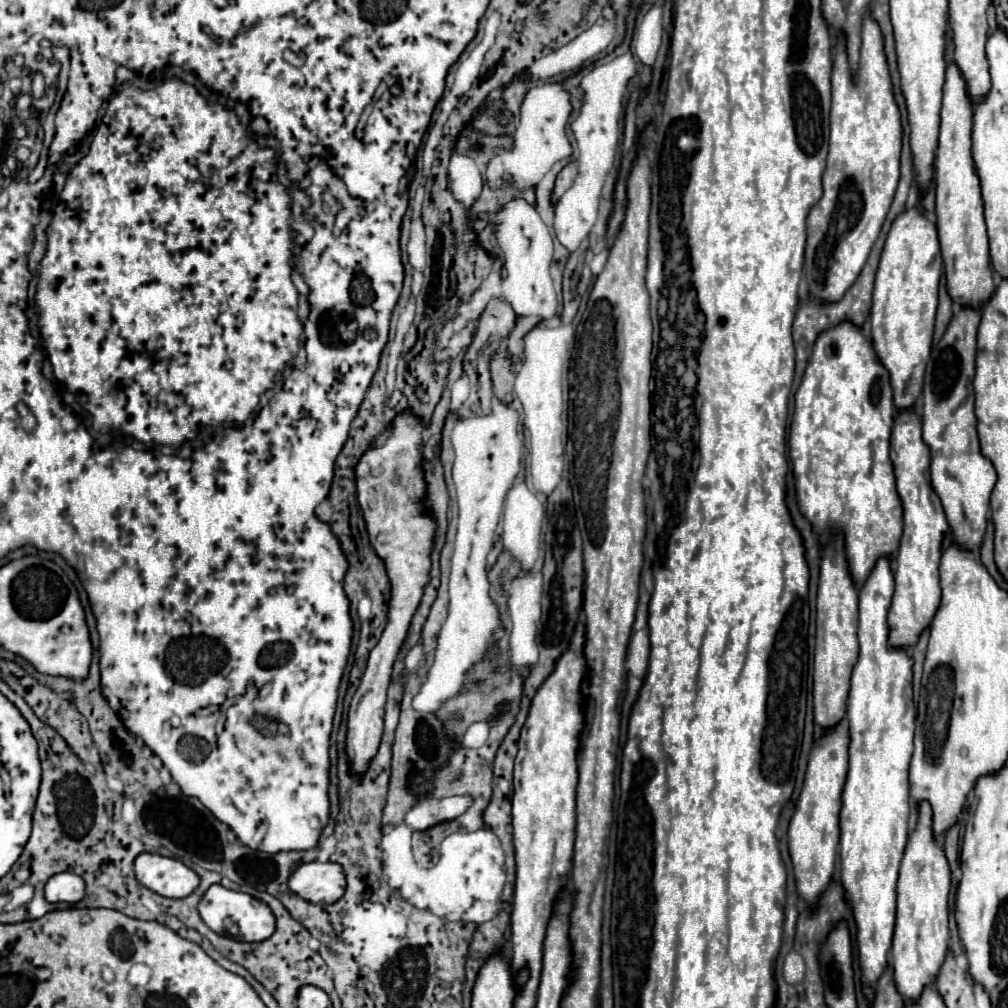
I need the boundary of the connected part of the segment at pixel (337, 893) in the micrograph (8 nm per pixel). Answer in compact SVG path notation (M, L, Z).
M309 862L289 876L289 888L307 902L333 904L345 892L345 874L335 862Z

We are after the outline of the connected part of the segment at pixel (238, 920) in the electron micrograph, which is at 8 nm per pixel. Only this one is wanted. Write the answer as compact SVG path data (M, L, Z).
M221 884L209 886L209 890L203 894L199 902L199 914L201 914L201 920L213 932L231 936L241 942L261 942L261 940L267 940L275 932L275 916L263 900L257 900L243 892L227 890Z

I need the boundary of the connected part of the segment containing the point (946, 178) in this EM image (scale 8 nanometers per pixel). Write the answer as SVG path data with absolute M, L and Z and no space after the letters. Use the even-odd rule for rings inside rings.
M951 60L947 62L945 72L945 86L943 86L943 110L941 110L941 130L939 130L939 148L935 154L935 184L937 184L937 230L939 242L945 262L947 274L947 290L953 300L969 306L981 308L985 300L993 292L993 278L991 278L991 264L989 264L989 244L987 244L987 228L983 218L983 196L979 176L975 172L975 162L971 160L971 128L973 128L973 102L967 92L967 80L959 72L959 66Z

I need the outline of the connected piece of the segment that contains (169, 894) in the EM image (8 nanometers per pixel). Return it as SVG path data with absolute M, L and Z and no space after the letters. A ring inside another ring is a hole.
M149 852L135 858L135 876L143 886L165 898L185 898L199 886L199 876L183 862Z

